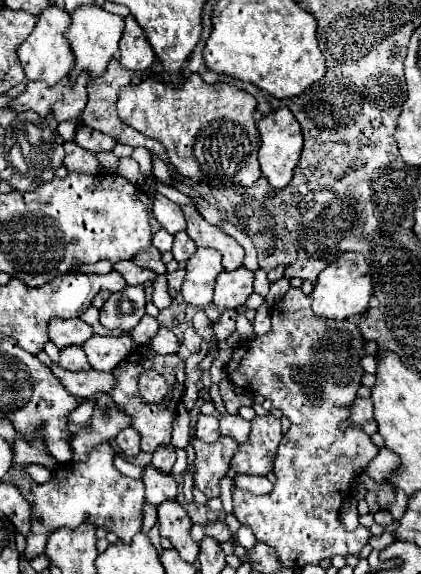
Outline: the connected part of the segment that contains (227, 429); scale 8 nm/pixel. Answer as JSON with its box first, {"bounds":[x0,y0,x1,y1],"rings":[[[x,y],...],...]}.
{"bounds":[218,413,250,443],"rings":[[[222,413],[218,421],[220,421],[220,433],[222,433],[222,435],[234,437],[238,443],[242,443],[244,439],[248,439],[250,423],[244,421],[242,417],[236,417],[236,415],[232,415],[232,413]]]}

